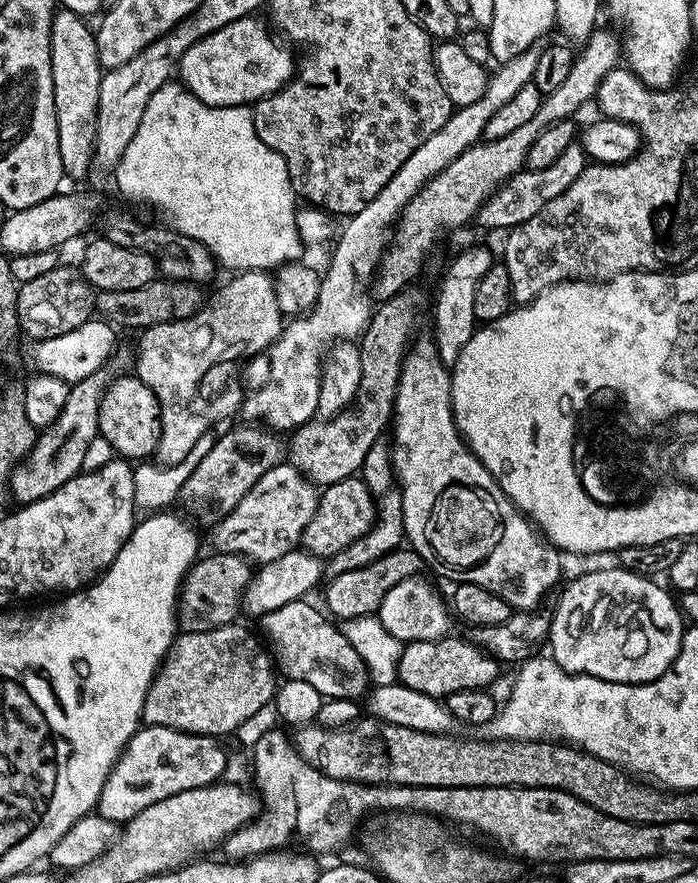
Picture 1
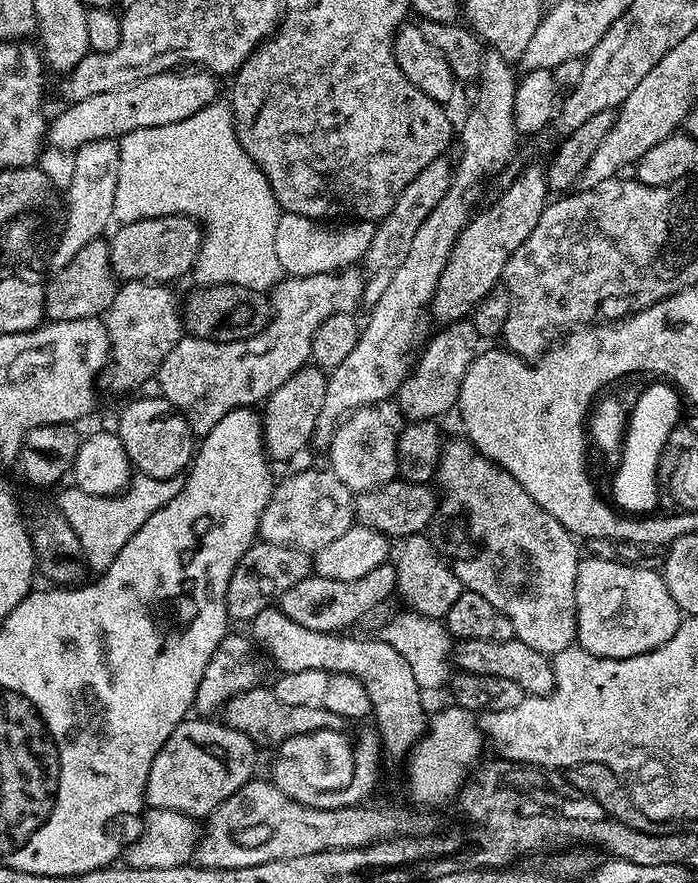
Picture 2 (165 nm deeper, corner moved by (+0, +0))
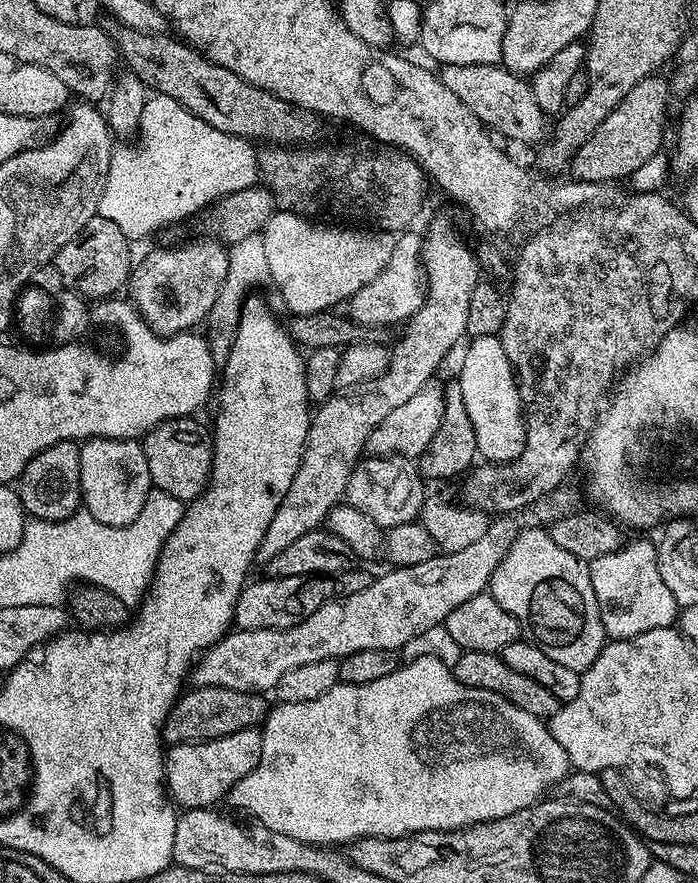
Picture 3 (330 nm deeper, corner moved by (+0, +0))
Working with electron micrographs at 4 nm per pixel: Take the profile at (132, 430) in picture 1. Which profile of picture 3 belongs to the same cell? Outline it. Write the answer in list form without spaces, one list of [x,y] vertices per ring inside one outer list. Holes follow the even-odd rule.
[[[190,416],[167,420],[150,430],[142,440],[153,485],[159,491],[185,502],[200,499],[212,476],[213,433],[209,429],[207,432],[198,421]]]

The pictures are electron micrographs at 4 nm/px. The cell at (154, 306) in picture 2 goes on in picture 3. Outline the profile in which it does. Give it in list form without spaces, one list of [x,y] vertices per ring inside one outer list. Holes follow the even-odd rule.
[[[203,239],[180,244],[177,248],[160,248],[157,252],[150,253],[141,264],[139,261],[133,267],[130,277],[131,303],[136,305],[139,319],[144,320],[146,326],[150,326],[150,330],[154,330],[160,336],[177,336],[180,332],[193,331],[197,327],[195,324],[203,325],[226,282],[229,249],[219,240]]]

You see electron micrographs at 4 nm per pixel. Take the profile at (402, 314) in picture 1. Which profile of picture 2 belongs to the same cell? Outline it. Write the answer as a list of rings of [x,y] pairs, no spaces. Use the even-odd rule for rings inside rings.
[[[532,164],[489,208],[481,212],[479,209],[469,219],[452,248],[450,258],[438,278],[436,292],[432,295],[430,316],[437,320],[437,325],[454,324],[457,320],[471,317],[476,304],[501,283],[510,254],[514,254],[514,250],[530,238],[530,230],[538,226],[538,218],[542,218],[542,210],[549,196],[547,171],[541,165],[539,168]]]

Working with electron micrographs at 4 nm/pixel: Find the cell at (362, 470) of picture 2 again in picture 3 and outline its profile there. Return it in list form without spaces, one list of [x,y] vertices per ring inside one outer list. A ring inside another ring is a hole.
[[[368,456],[350,474],[344,491],[347,503],[353,504],[366,518],[370,518],[381,528],[387,530],[394,526],[413,523],[424,508],[425,477],[417,461],[404,456]]]

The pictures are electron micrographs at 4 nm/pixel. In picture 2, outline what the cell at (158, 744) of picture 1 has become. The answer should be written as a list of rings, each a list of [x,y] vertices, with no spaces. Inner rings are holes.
[[[212,718],[192,719],[183,720],[172,731],[170,738],[166,738],[162,750],[158,750],[158,754],[150,766],[150,774],[146,778],[144,799],[148,808],[165,808],[181,812],[183,816],[207,818],[218,805],[226,802],[226,798],[230,798],[230,794],[234,794],[242,785],[257,775],[256,752],[258,753],[258,746],[250,738],[246,738],[246,734],[229,728],[223,722],[215,724],[212,721],[215,719]]]

